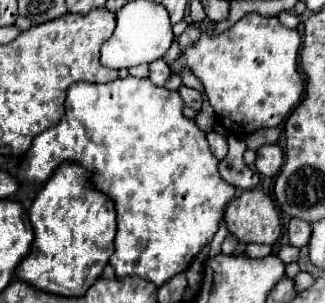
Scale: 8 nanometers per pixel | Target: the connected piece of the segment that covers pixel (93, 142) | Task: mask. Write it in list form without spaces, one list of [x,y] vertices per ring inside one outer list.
[[[127,75],[125,79],[115,79],[115,81],[105,83],[105,85],[73,83],[69,87],[69,93],[67,93],[67,101],[65,101],[65,111],[67,113],[63,115],[61,123],[57,127],[49,127],[49,131],[45,131],[45,133],[41,133],[37,137],[37,143],[21,157],[21,161],[17,165],[17,177],[19,177],[19,181],[25,181],[29,185],[43,185],[55,173],[55,169],[61,163],[65,163],[65,161],[81,163],[81,167],[85,167],[91,173],[91,183],[95,185],[95,189],[99,189],[101,193],[105,193],[107,197],[111,197],[113,203],[115,203],[115,213],[117,213],[117,239],[115,239],[115,253],[111,255],[109,263],[113,265],[117,279],[125,279],[125,277],[137,275],[137,277],[143,277],[143,279],[151,281],[155,287],[163,287],[171,277],[175,277],[177,273],[183,273],[191,265],[191,261],[199,255],[199,251],[205,245],[211,243],[211,237],[219,229],[219,221],[223,217],[223,211],[225,211],[225,207],[229,205],[229,201],[235,195],[235,187],[231,187],[229,183],[225,183],[221,179],[219,171],[217,171],[219,161],[209,151],[207,133],[203,133],[193,119],[183,117],[181,109],[183,109],[183,99],[181,99],[181,95],[177,91],[169,91],[165,87],[157,87],[149,79],[139,79],[139,77]]]

